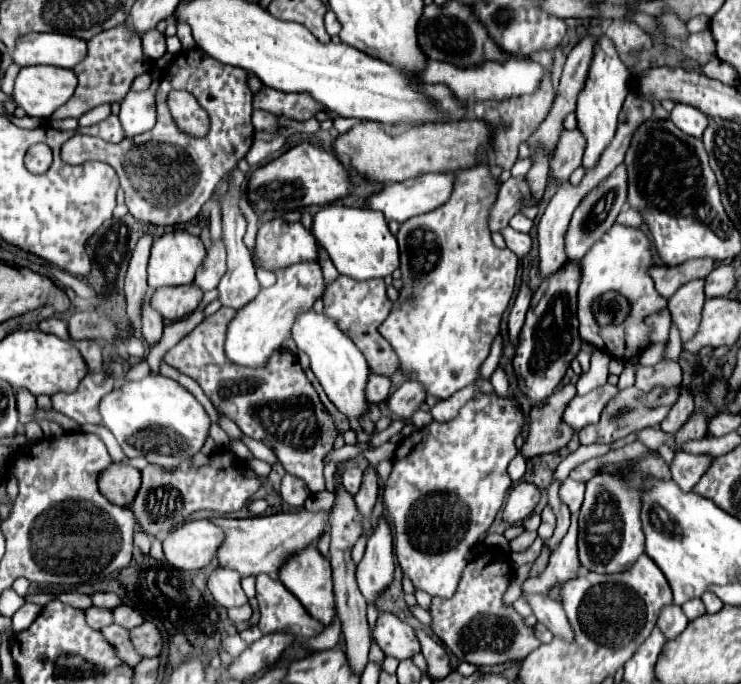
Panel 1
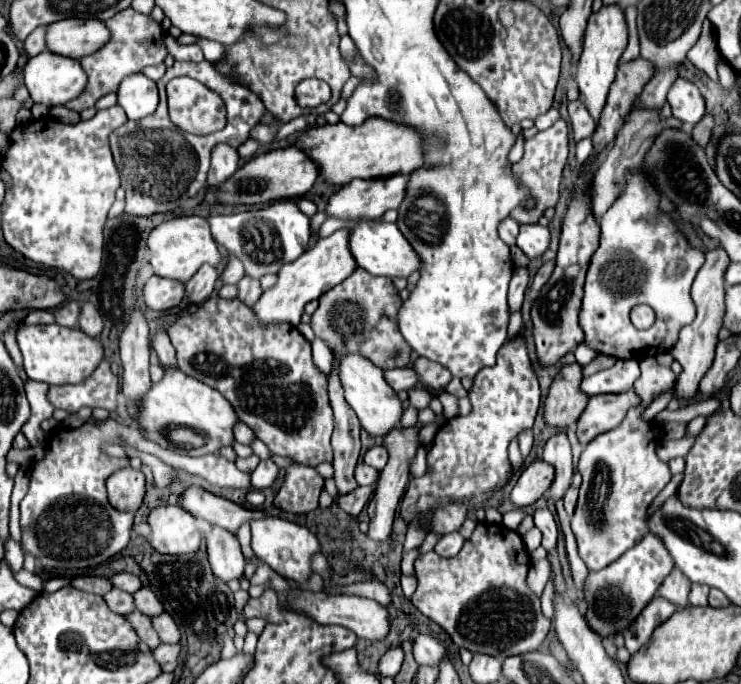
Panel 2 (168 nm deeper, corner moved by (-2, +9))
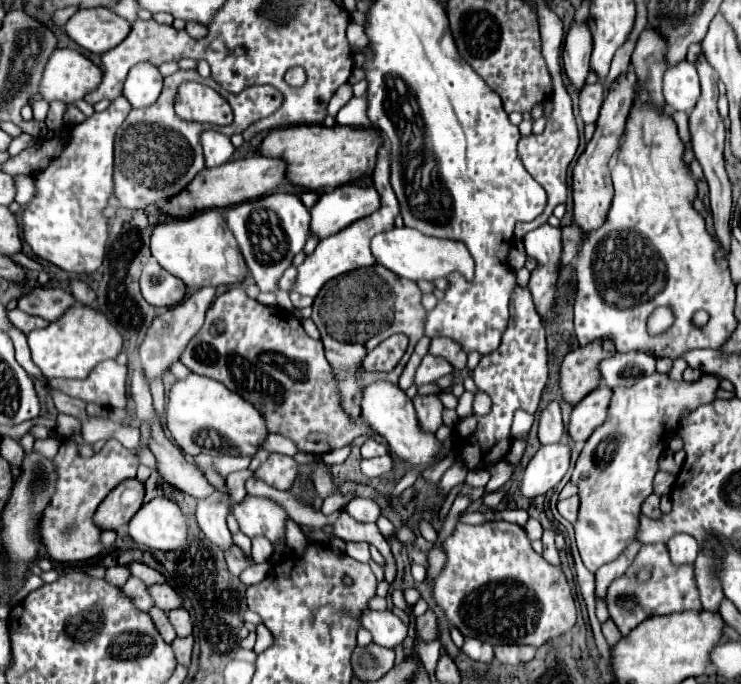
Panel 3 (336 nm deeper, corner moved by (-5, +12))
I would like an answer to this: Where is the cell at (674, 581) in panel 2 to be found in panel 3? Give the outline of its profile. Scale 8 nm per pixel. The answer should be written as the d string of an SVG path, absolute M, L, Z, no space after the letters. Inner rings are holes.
M676 534L668 540L668 550L670 550L670 558L674 560L676 566L694 564L700 544L690 534Z

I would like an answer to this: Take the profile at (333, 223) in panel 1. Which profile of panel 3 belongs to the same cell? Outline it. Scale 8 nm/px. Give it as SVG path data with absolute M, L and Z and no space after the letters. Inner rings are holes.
M394 228L394 230L388 230L384 234L374 236L372 252L376 256L376 262L386 266L394 274L408 278L408 280L414 280L414 282L416 280L446 278L454 272L460 272L462 276L466 276L466 280L474 278L474 260L462 242L426 236L426 234L412 230L412 228Z

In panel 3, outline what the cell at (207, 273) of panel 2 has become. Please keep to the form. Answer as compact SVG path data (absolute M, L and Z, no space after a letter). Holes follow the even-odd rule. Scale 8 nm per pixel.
M206 286L206 288L200 288L198 292L194 292L192 296L188 296L186 300L182 300L180 304L168 308L166 312L158 314L152 322L152 326L148 328L146 332L146 338L140 346L140 362L142 362L142 370L146 372L146 380L152 382L154 378L162 378L172 362L180 360L186 344L192 340L192 336L202 328L204 324L204 312L206 308L212 304L214 300L214 288L212 286Z

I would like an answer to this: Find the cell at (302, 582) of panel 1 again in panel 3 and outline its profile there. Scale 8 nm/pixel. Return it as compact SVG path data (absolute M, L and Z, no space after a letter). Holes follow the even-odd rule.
M246 494L242 502L232 502L230 512L246 536L266 536L272 544L284 540L284 522L288 516L274 500Z

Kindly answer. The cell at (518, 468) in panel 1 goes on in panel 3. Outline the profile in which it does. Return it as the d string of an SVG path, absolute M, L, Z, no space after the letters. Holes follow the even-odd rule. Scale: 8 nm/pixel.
M514 412L514 424L512 424L512 436L522 436L526 434L534 424L534 416L530 416L528 412Z

